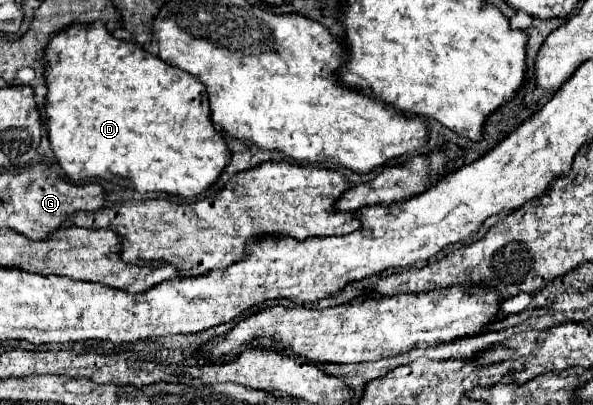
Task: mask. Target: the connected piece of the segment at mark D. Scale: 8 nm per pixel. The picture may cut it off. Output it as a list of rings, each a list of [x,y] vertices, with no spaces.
[[[103,23],[73,25],[73,27],[67,27],[65,31],[57,33],[47,47],[45,59],[47,59],[45,79],[47,79],[47,87],[49,87],[45,115],[47,115],[47,127],[49,127],[49,141],[51,141],[53,153],[55,153],[57,161],[59,161],[59,165],[65,171],[69,181],[79,183],[85,179],[99,177],[99,179],[105,179],[111,183],[121,183],[121,181],[129,179],[129,185],[139,193],[167,193],[167,195],[177,195],[177,197],[187,199],[187,197],[195,197],[195,195],[207,191],[213,183],[217,183],[223,169],[231,163],[231,151],[229,151],[223,135],[213,127],[211,113],[209,113],[209,101],[207,101],[203,83],[193,79],[189,73],[185,73],[177,67],[171,67],[165,61],[161,61],[159,57],[147,53],[143,47],[139,47],[131,41],[115,39]]]

